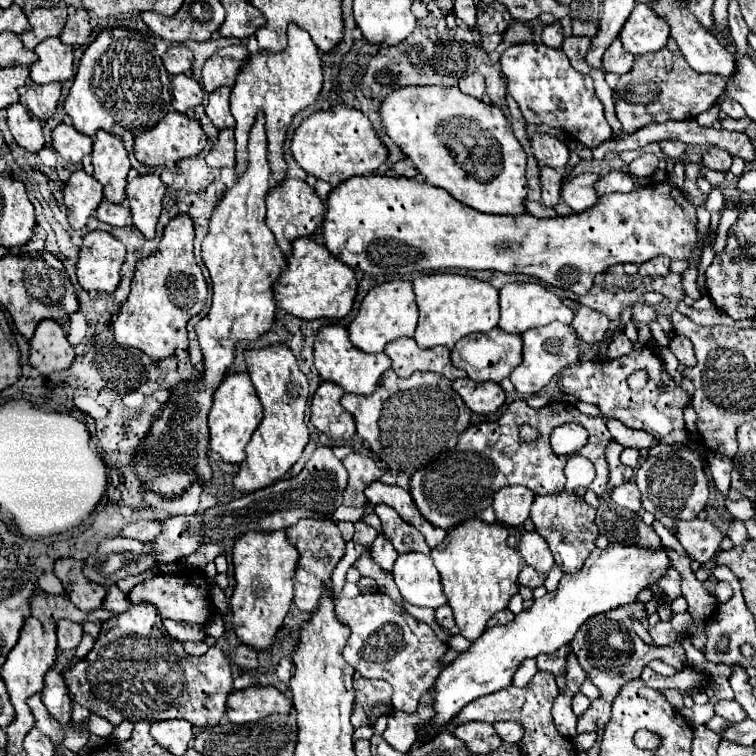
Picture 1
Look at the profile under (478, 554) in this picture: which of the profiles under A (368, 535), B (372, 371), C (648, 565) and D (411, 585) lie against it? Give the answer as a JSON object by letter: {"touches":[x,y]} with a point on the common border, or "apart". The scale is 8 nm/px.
{"A":"apart","B":"apart","C":{"touches":[478,636]},"D":{"touches":[439,577]}}

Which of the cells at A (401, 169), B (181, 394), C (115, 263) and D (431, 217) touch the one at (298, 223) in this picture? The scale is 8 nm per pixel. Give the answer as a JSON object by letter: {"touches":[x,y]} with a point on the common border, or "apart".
{"A":"apart","B":{"touches":[268,226]},"C":"apart","D":{"touches":[323,214]}}

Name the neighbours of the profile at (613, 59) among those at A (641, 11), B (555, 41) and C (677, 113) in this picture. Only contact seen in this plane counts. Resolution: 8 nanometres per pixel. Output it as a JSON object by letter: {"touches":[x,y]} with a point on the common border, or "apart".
{"A":{"touches":[624,47]},"B":"apart","C":{"touches":[630,68]}}

